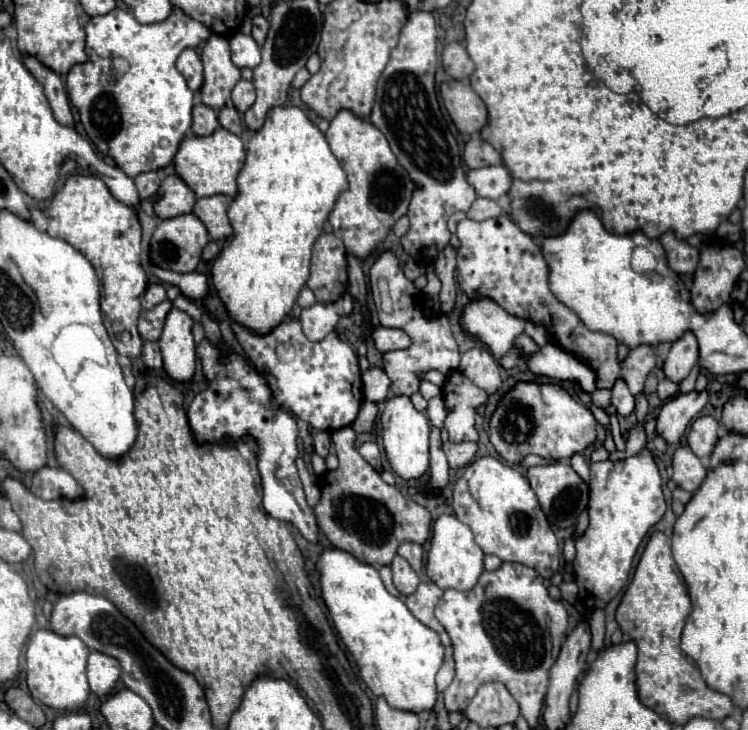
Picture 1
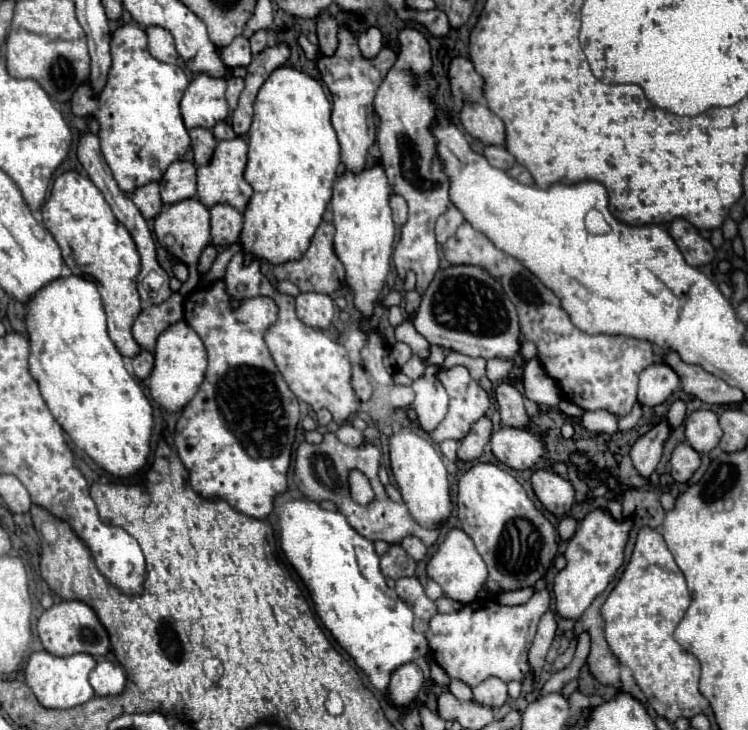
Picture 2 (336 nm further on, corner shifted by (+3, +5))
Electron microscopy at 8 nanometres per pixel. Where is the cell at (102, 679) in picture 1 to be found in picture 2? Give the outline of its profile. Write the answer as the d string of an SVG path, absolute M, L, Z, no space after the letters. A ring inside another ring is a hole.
M101 661L89 675L91 687L95 689L97 695L119 695L125 689L125 671L119 663L111 661Z

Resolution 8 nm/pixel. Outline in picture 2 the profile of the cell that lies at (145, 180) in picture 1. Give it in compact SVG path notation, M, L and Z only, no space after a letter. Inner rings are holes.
M149 183L149 185L143 185L141 189L137 189L133 193L133 203L137 205L137 209L141 211L141 215L145 219L157 217L157 213L163 209L161 197L159 197L159 185Z

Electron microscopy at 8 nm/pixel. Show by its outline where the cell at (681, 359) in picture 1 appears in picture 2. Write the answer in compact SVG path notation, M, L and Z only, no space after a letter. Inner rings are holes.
M651 365L639 377L637 403L647 405L647 407L661 405L663 401L667 401L667 397L677 387L679 387L679 377L677 377L677 373L671 367L653 369L653 365Z

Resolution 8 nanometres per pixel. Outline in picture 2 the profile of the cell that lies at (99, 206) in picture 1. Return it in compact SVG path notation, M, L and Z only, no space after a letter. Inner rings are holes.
M67 171L55 179L51 197L43 205L41 213L45 227L59 243L63 259L71 273L77 277L89 277L97 283L107 313L111 341L123 357L135 357L141 347L131 335L131 325L141 311L135 283L141 263L129 231L115 219L103 193L93 185L93 181L79 175L77 171Z

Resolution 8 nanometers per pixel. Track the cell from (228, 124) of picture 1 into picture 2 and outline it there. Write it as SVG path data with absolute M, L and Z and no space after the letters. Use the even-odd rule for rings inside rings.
M221 121L221 123L217 123L213 129L213 135L215 135L215 139L217 141L223 141L223 139L233 139L233 137L237 137L235 135L235 131L231 129L231 125L229 123L225 123L225 121Z

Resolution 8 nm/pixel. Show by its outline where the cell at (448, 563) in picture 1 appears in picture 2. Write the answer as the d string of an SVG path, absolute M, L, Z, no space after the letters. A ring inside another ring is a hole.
M451 529L447 533L447 537L443 539L443 543L439 545L439 549L435 551L435 555L431 557L429 565L427 565L427 575L439 583L439 587L443 589L443 593L463 605L471 603L477 599L477 593L485 587L487 581L487 567L481 559L481 555L477 553L471 537L461 531L461 529Z

